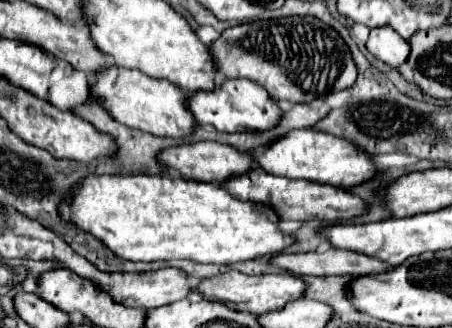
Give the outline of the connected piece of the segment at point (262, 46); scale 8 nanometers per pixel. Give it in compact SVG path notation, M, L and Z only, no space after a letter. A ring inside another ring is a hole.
M280 17L270 21L252 21L226 29L218 41L212 43L216 53L216 67L228 79L250 79L268 89L276 99L288 99L292 103L310 103L318 97L338 93L356 83L358 71L352 53L340 33L316 17Z

